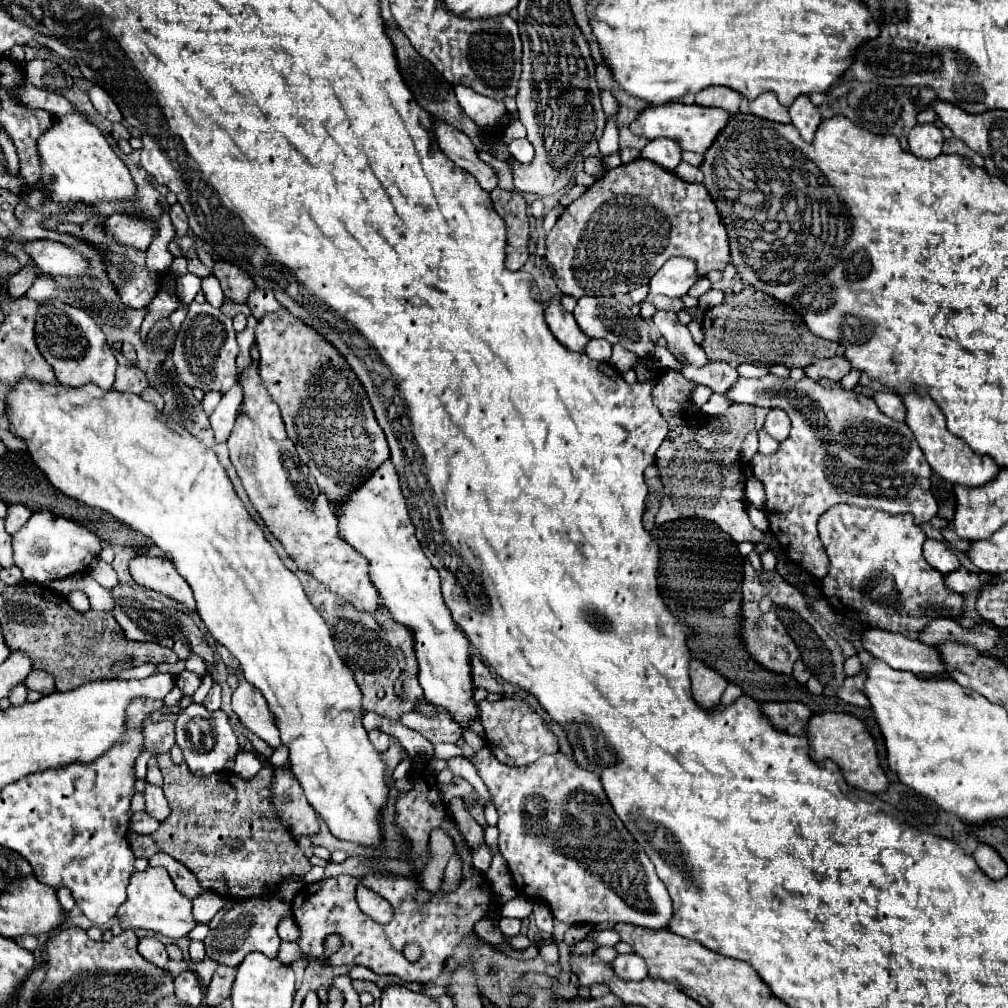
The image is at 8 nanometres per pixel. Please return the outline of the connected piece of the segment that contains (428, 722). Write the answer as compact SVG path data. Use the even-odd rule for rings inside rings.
M410 711L410 713L402 713L400 721L406 727L420 731L420 735L424 735L432 745L442 741L456 743L462 737L460 725L454 721L452 715L446 715L446 711L440 711L436 717L424 717L416 711Z

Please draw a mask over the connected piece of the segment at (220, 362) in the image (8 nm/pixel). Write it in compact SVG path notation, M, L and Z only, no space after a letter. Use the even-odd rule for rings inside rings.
M190 303L190 311L178 331L178 339L174 343L174 365L182 383L190 387L200 387L202 391L222 391L226 393L230 387L238 383L236 357L238 343L236 333L232 329L232 319L226 317L220 309L210 303Z

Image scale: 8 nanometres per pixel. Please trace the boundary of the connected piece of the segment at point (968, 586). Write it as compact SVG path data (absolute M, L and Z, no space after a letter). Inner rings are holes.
M956 569L954 573L946 575L946 587L950 587L956 593L968 593L968 591L982 591L982 587L986 587L986 583L990 583L990 579L994 579L994 575L986 575L982 573L970 573L966 569Z

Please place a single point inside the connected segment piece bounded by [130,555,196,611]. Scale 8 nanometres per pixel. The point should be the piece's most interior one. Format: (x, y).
(156, 573)

